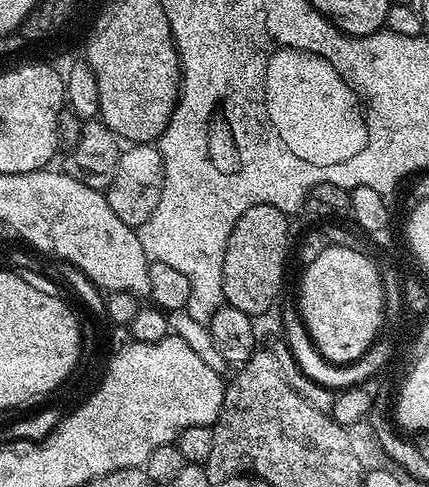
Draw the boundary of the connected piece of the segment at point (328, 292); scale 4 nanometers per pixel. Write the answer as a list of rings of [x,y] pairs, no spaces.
[[[329,246],[302,273],[302,322],[320,354],[328,359],[349,360],[352,354],[362,352],[364,338],[370,340],[374,324],[378,324],[378,280],[374,268],[362,256],[354,256],[353,250]]]

